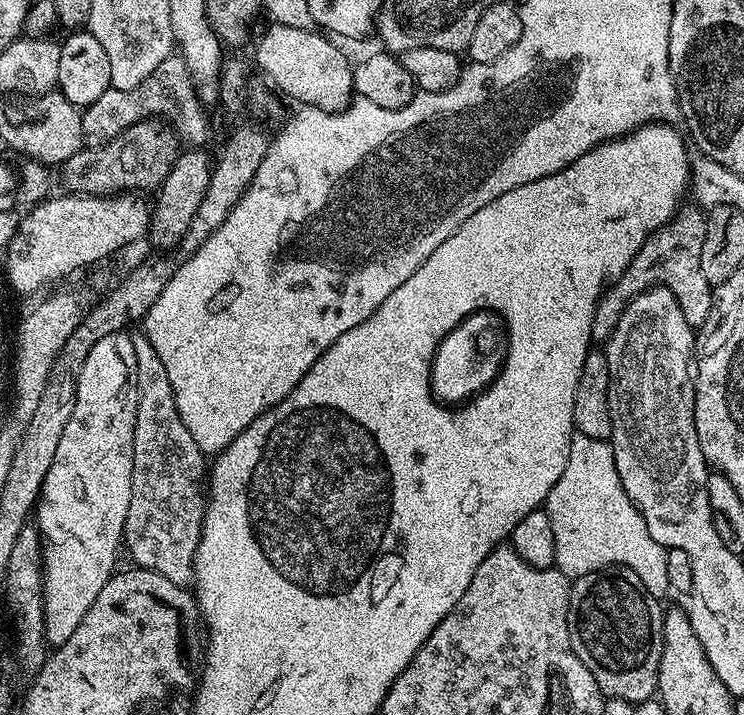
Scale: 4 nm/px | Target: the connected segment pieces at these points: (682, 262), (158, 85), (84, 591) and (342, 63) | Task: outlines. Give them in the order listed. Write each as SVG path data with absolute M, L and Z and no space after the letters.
M681 207L676 215L664 225L657 228L647 242L640 247L638 254L629 262L628 269L617 276L605 287L596 302L596 313L592 319L592 343L596 346L607 345L612 337L614 326L624 312L624 308L640 292L647 292L653 286L669 288L686 316L686 322L694 330L704 327L706 318L712 309L713 289L702 274L702 245L706 242L707 215L696 208Z
M173 54L166 58L154 69L150 78L142 78L138 86L133 88L108 88L88 108L81 111L82 134L84 143L89 148L102 146L118 134L122 134L139 120L163 118L176 129L176 135L188 146L204 146L208 140L208 116L205 105L196 95L196 85L192 82L192 75L186 66L184 57Z
M128 334L110 336L94 342L94 350L86 354L86 366L78 374L78 390L74 414L62 430L58 451L50 470L46 470L40 499L34 509L34 524L40 529L44 546L44 638L49 645L65 644L78 630L86 610L94 606L94 598L117 571L116 555L122 552L126 510L130 510L130 482L134 458L134 418L136 417L136 363L134 346Z
M269 23L268 29L260 36L256 44L256 64L285 92L297 100L297 105L310 108L321 108L327 112L343 112L354 99L352 87L353 65L348 64L344 52L336 44L331 44L329 37L323 31L298 26L282 26Z

